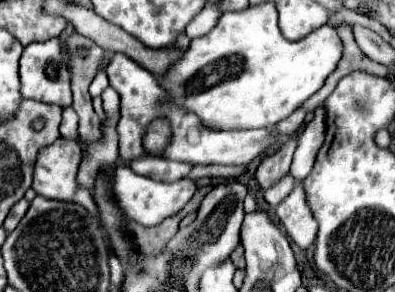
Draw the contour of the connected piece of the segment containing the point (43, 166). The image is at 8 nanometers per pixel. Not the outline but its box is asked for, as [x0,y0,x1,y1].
[33,140,99,220]

